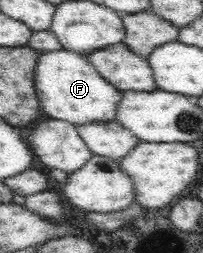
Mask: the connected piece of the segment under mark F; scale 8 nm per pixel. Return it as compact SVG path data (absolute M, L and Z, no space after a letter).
M64 49L41 51L34 68L34 90L38 103L53 120L82 126L85 123L116 121L116 106L122 92L108 84L88 62L86 55Z

